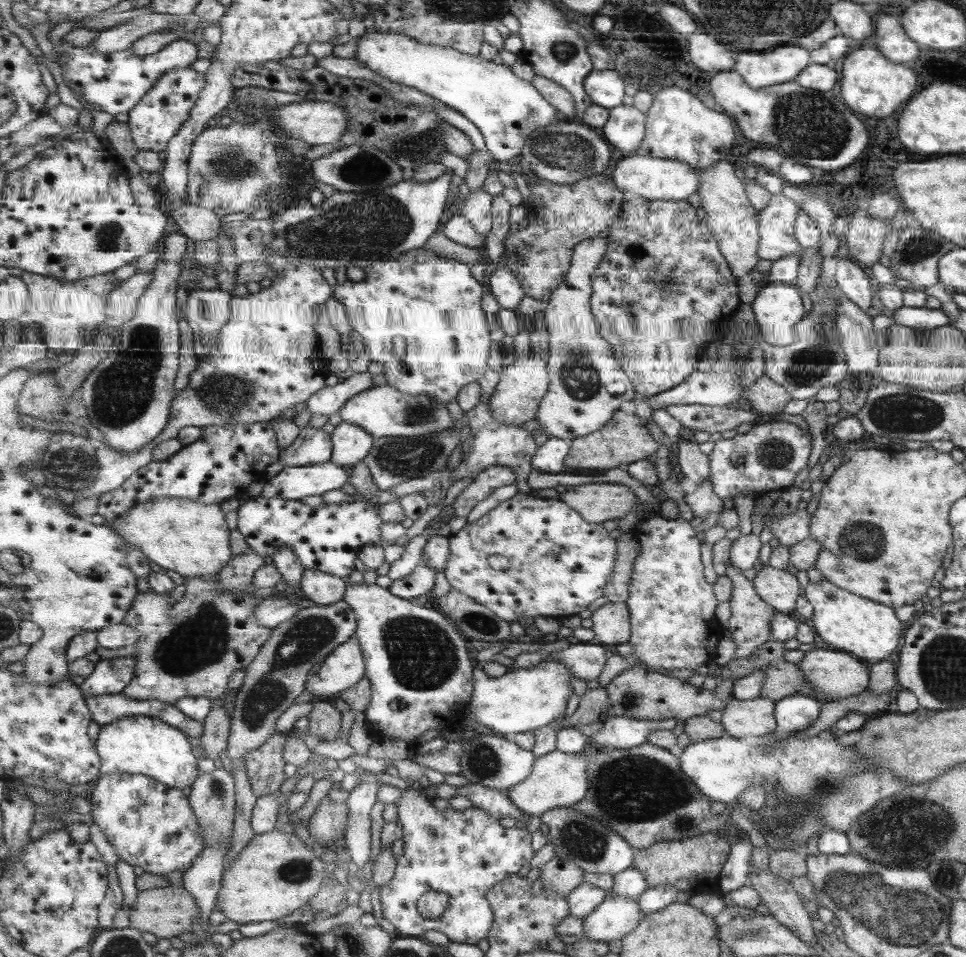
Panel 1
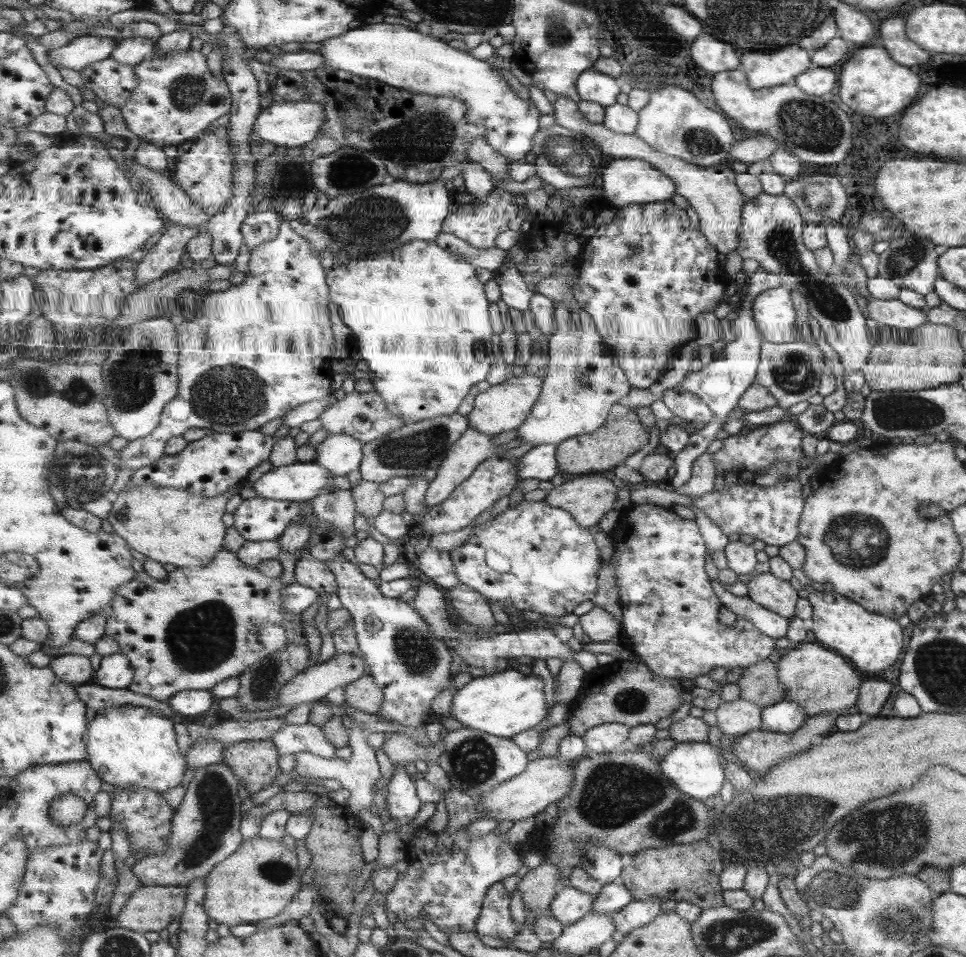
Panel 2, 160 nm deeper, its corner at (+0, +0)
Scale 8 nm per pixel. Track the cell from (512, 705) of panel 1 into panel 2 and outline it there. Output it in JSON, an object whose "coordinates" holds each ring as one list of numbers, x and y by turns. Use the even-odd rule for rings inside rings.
{"coordinates":[[508,668,499,674,475,677,453,696,450,716,463,726,513,739,520,732,534,729,547,716,545,682,537,675,525,675]]}

